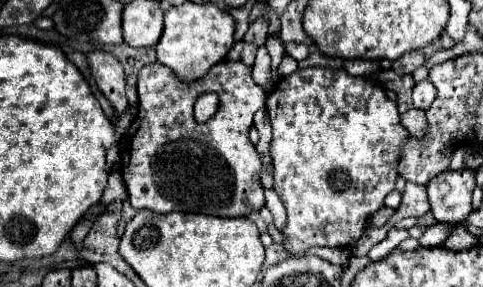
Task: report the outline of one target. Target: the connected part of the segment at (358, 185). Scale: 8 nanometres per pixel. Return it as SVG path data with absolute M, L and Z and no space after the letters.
M307 67L307 69L297 69L295 73L291 73L289 77L283 77L275 91L269 93L267 97L267 111L269 111L269 119L271 119L271 127L273 127L273 137L271 137L271 159L273 159L273 177L275 177L275 191L281 197L285 209L287 209L287 223L283 227L283 247L291 253L291 255L301 255L303 251L311 249L311 247L345 247L345 245L355 245L359 241L359 237L363 235L369 217L383 207L383 199L389 191L395 189L395 179L397 179L397 147L403 143L403 139L409 137L407 129L403 129L399 125L399 113L397 113L397 105L395 101L387 99L385 91L377 85L373 85L369 79L365 77L351 77L347 71L339 69L323 69L323 67Z

